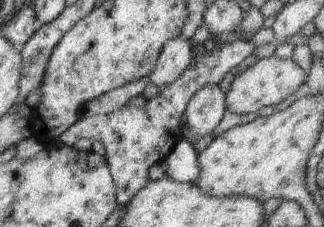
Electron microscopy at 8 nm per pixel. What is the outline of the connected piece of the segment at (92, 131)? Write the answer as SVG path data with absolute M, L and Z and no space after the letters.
M249 36L243 40L228 42L213 52L194 55L192 65L188 66L175 82L162 86L156 98L147 100L140 108L128 105L114 110L111 114L84 117L58 138L58 146L73 147L81 138L100 142L106 149L105 158L116 182L119 208L125 207L132 200L132 196L138 194L150 182L149 169L154 164L165 161L177 143L184 139L180 118L186 113L192 96L206 86L218 86L224 80L224 76L228 76L236 66L242 64L244 58L252 56L254 50Z

